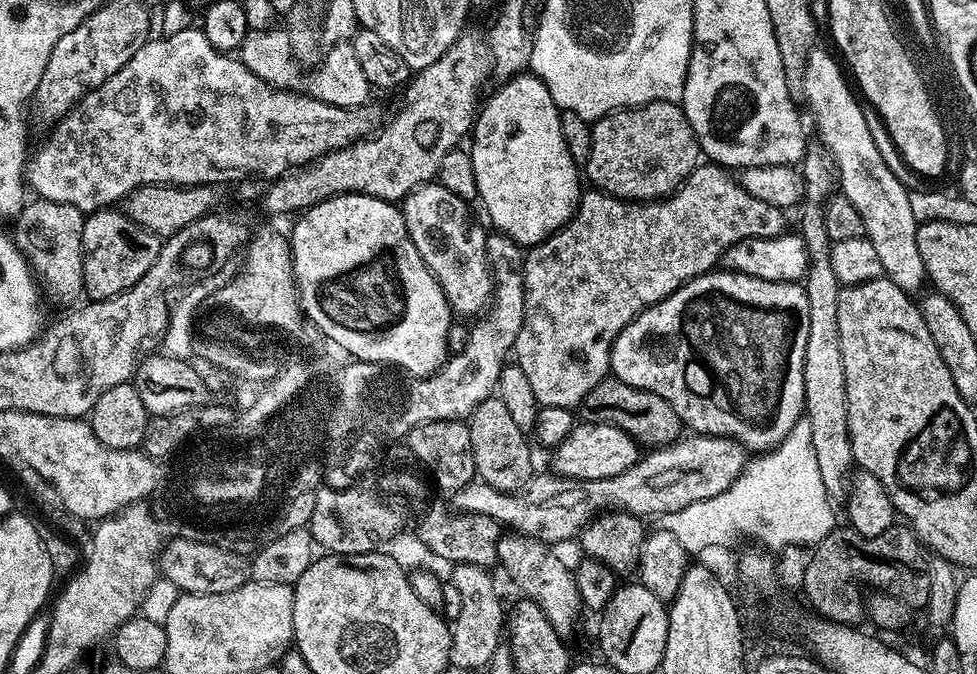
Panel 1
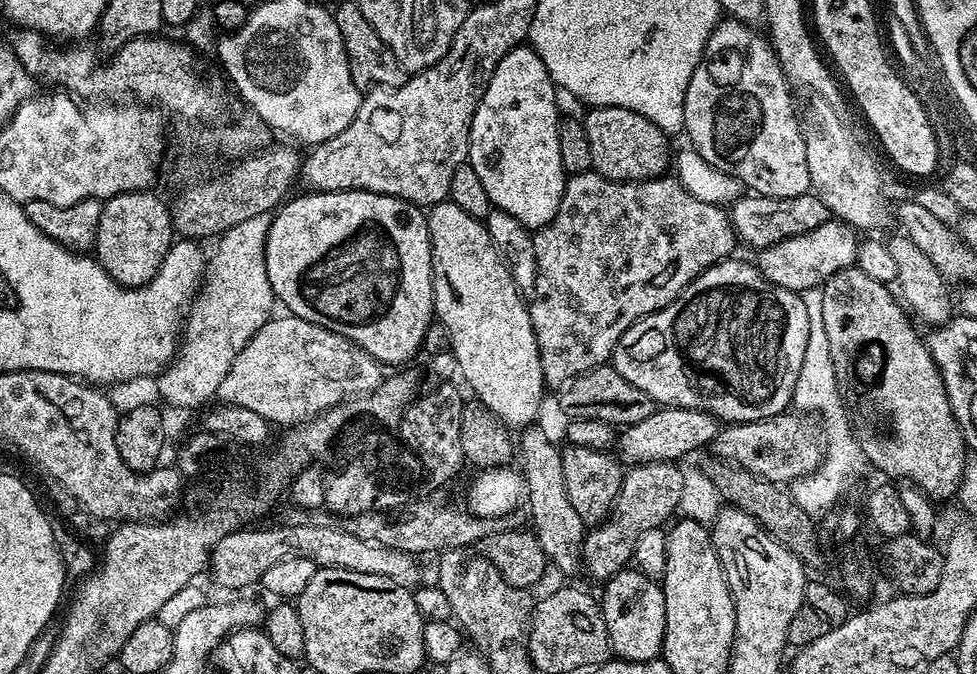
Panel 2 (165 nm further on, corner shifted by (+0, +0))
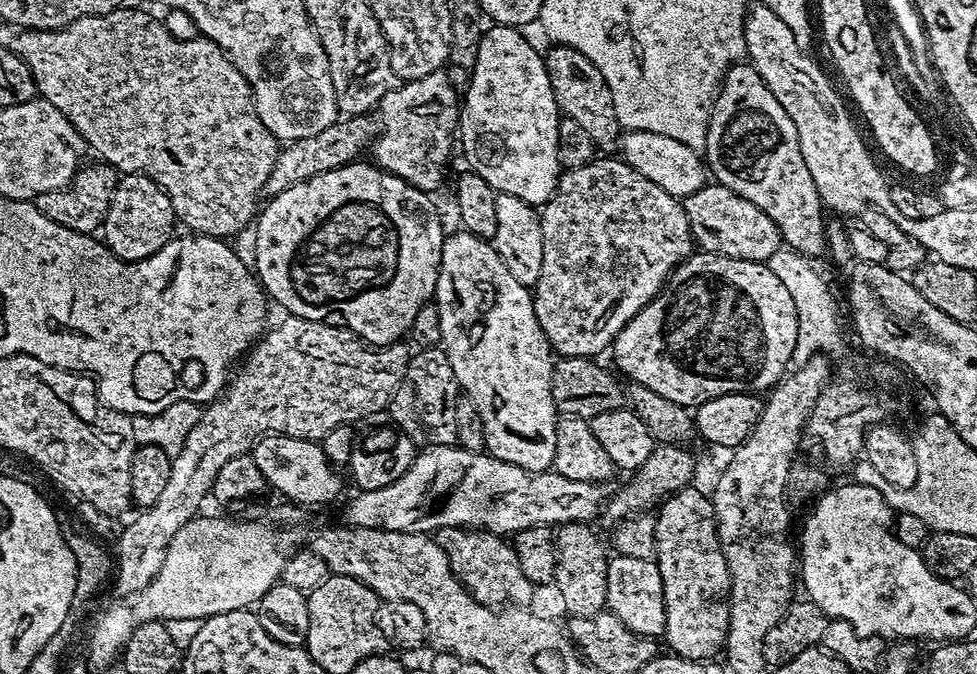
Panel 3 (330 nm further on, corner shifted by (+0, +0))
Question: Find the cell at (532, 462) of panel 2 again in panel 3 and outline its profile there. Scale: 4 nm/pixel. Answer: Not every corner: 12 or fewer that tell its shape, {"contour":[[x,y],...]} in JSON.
{"contour":[[591,523],[555,529],[554,588],[569,617],[607,605],[609,553]]}

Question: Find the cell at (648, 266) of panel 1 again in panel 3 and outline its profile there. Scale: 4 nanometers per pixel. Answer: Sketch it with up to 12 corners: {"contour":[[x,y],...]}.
{"contour":[[623,159],[561,171],[534,314],[596,358],[694,252]]}

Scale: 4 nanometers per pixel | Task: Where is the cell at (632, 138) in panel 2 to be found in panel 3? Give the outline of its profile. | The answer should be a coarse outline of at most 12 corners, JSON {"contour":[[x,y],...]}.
{"contour":[[552,46],[544,65],[563,115],[601,153],[622,129],[602,70]]}

